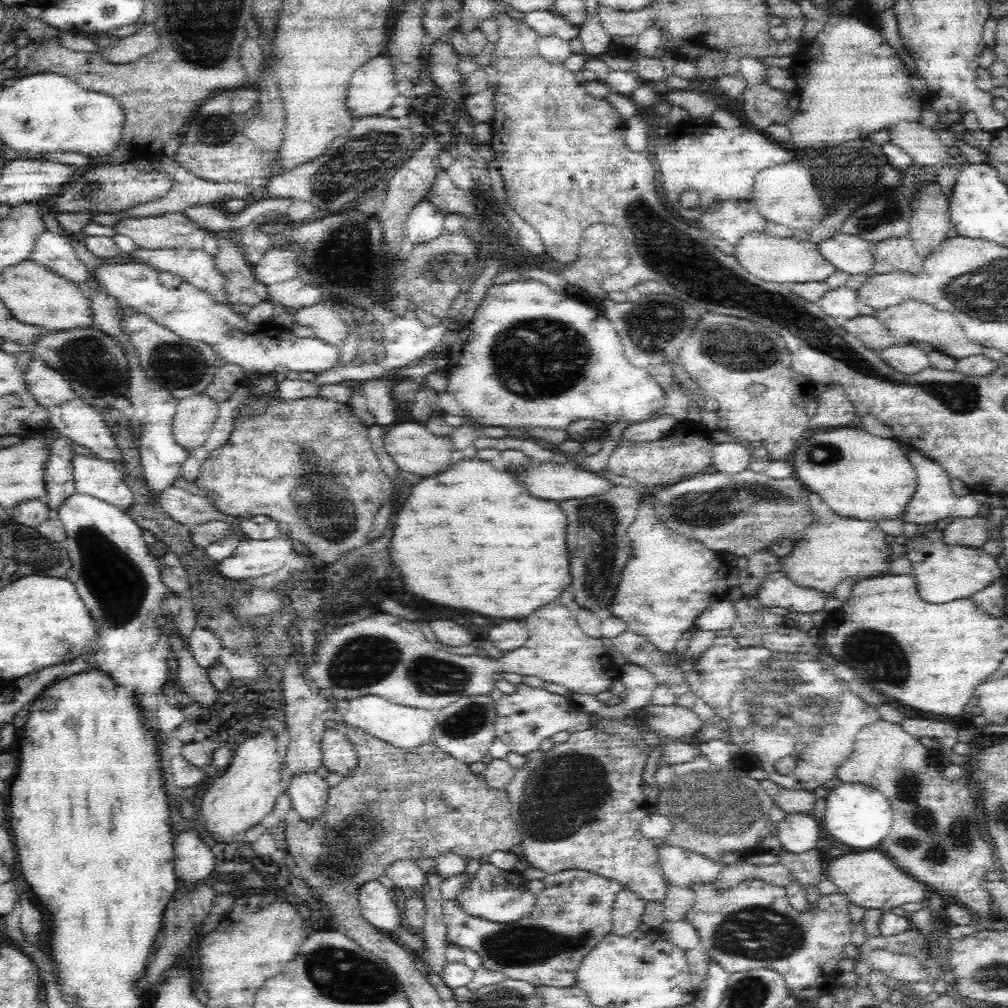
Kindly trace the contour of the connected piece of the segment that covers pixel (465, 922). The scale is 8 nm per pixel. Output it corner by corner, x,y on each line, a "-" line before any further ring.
568,869
562,872
557,872
556,874
549,874
543,878
544,889
536,895
536,904
532,912
517,920
513,923
495,923
490,922
490,920
484,920
476,916
470,916
468,913
465,913
457,905
457,901
445,900
443,902
443,921
446,925
446,934
447,941
449,944
454,946
471,950
475,952
481,958
481,964
484,968
494,972
504,973
506,977
511,978
512,980
523,980
524,982
536,985
537,988
540,987
553,987
553,988
571,988
576,984
576,970
580,968
580,964
584,960
584,957
594,948
605,936
608,936
612,928
612,910
616,900
616,897
619,895
620,889
623,887
622,884
612,880
608,877
604,877
599,874
592,874
588,871
583,871
580,869

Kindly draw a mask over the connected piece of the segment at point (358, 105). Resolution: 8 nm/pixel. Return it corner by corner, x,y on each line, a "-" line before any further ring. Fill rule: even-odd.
383,54
356,70
348,88
348,110
354,119
388,115
399,96
391,60

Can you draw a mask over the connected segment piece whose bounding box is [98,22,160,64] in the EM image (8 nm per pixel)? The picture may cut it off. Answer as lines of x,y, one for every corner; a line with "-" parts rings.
153,22
144,23
144,28
135,34
122,38
116,45
98,53
104,62
111,64
129,64
142,56
154,53
160,45
158,30

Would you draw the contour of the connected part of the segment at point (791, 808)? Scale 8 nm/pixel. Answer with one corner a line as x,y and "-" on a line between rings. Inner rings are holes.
768,778
759,781
759,783
762,785
762,789
773,799
775,806
782,808
786,814
790,814
790,812
813,812
817,800
814,793
784,789

